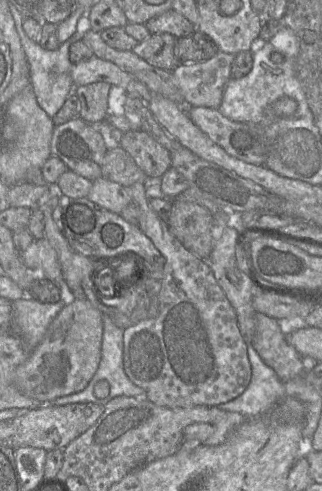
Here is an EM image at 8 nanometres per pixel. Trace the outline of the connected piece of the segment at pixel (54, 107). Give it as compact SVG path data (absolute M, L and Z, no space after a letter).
M9 1L8 6L14 19L15 28L20 39L21 46L26 54L29 71L30 82L36 96L38 105L46 112L49 117L53 117L62 107L67 97L74 93L74 83L70 74L72 63L69 59L70 45L77 40L81 40L83 36L83 27L79 29L71 38L61 43L56 50L45 50L37 42L32 41L25 34L22 24L24 16Z

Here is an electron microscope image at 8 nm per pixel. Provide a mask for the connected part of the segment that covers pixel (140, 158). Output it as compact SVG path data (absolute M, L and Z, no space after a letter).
M143 130L123 133L120 147L132 157L149 180L159 180L171 167L170 152Z

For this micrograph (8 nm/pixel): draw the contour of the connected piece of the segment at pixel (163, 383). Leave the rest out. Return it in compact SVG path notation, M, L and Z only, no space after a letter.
M137 182L126 187L129 189L131 195L131 203L134 203L139 211L138 227L145 233L145 235L151 239L155 247L165 258L165 264L163 266L163 277L161 279L161 290L157 294L158 312L153 317L147 317L140 320L126 329L123 333L123 367L128 378L138 387L142 388L147 399L162 407L167 408L192 408L196 406L214 407L223 403L229 402L241 395L251 380L251 364L248 358L247 345L241 335L237 316L234 308L230 304L226 295L218 285L213 272L209 266L207 260L203 260L195 255L190 250L186 249L183 244L170 232L166 221L161 219L149 206L149 198L146 196L146 183Z

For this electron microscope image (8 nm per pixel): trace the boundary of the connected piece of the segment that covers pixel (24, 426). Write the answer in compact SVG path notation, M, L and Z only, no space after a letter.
M74 403L63 406L41 405L12 419L14 433L2 442L13 449L34 447L47 452L57 449L64 450L70 442L91 427L103 411L104 406L96 403Z

